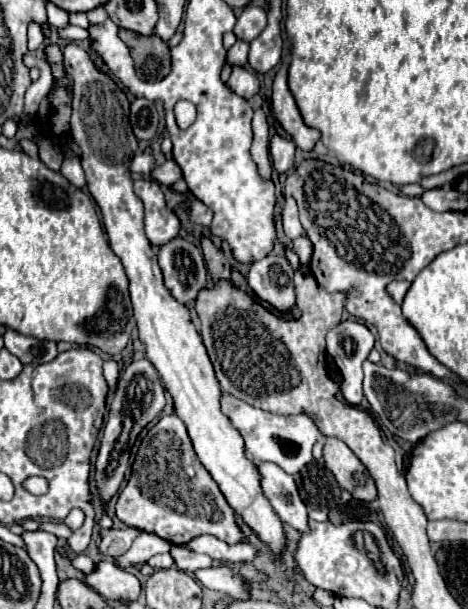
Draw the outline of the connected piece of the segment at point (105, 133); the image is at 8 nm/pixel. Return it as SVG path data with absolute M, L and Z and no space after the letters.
M75 42L67 44L63 52L63 62L69 78L73 78L71 138L81 146L81 164L87 174L89 192L101 208L111 250L121 258L125 274L129 278L131 302L139 336L147 348L147 360L161 374L163 384L173 396L175 412L189 430L197 456L201 458L213 480L219 484L229 506L233 506L233 510L243 516L243 520L259 534L263 542L269 544L275 554L279 554L285 546L283 522L269 506L269 500L261 490L257 464L245 458L241 434L237 434L229 418L221 414L221 388L203 340L191 322L189 310L181 306L181 302L177 302L175 298L169 298L169 290L165 290L163 286L157 254L145 238L141 200L133 194L133 180L129 176L129 162L137 152L137 138L133 136L133 130L129 126L129 100L107 74L95 68L89 52L83 52Z

